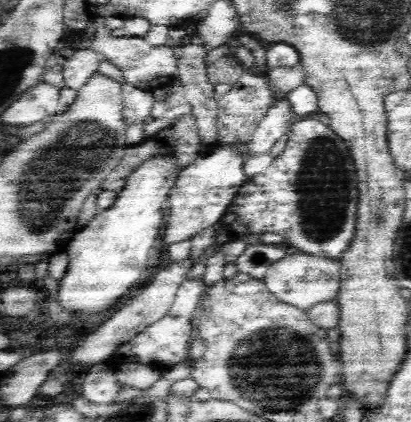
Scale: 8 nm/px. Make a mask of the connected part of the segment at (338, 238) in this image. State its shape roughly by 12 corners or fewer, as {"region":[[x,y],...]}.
{"region":[[313,116],[239,188],[229,242],[341,260],[357,172]]}

